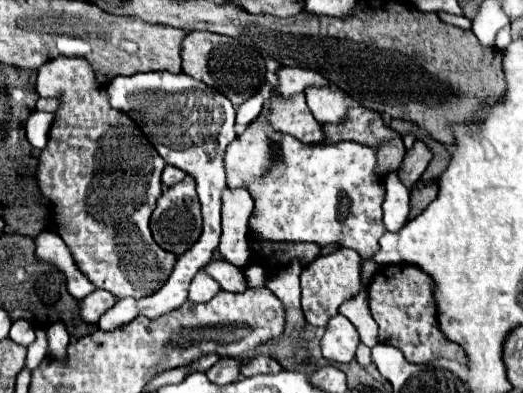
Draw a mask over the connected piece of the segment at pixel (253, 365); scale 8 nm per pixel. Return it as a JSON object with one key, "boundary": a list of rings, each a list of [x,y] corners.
{"boundary":[[[259,355],[259,357],[253,357],[249,359],[243,367],[241,367],[241,375],[243,377],[253,377],[253,375],[275,375],[275,373],[281,373],[283,367],[267,357],[267,355]]]}

